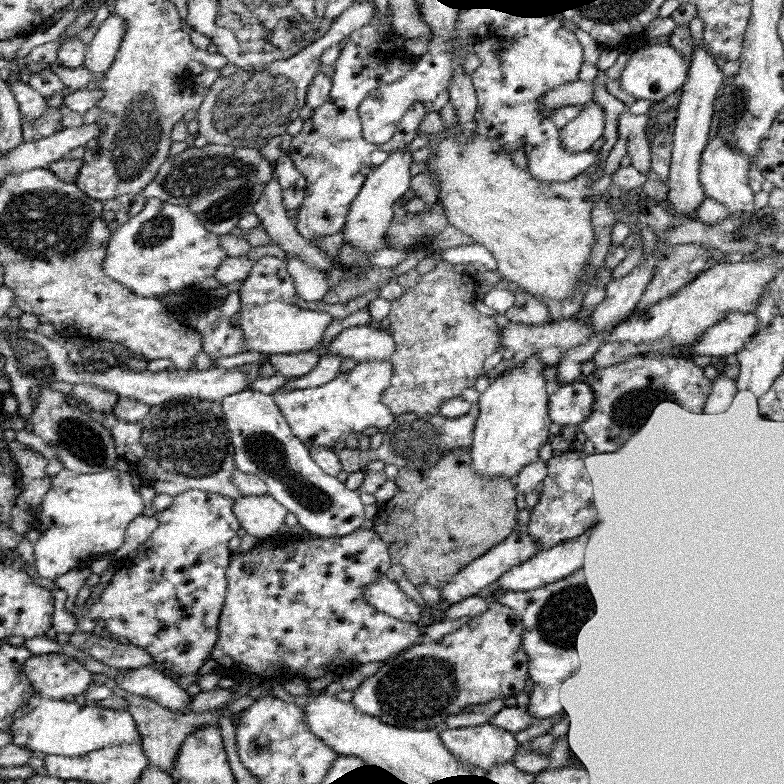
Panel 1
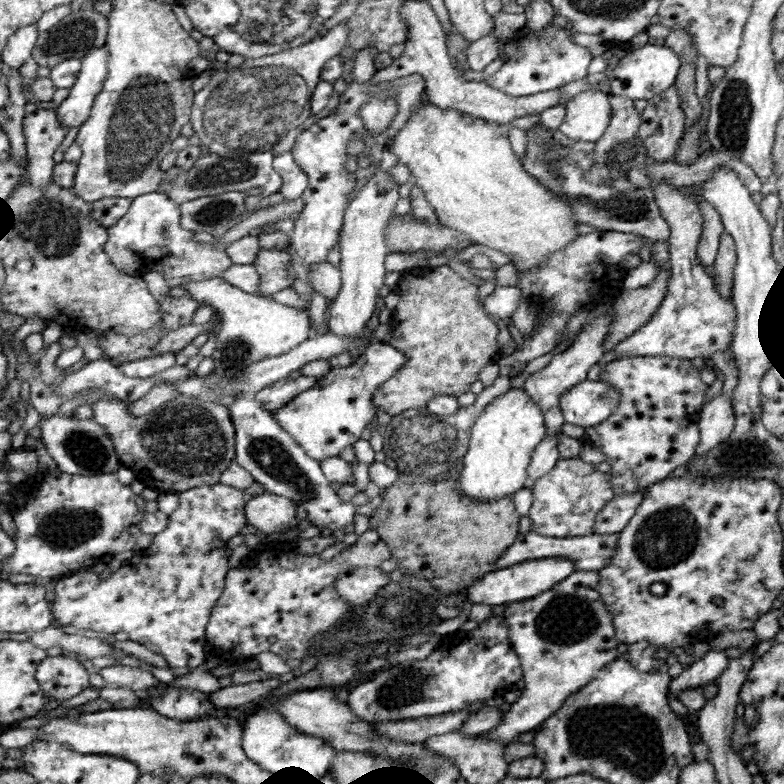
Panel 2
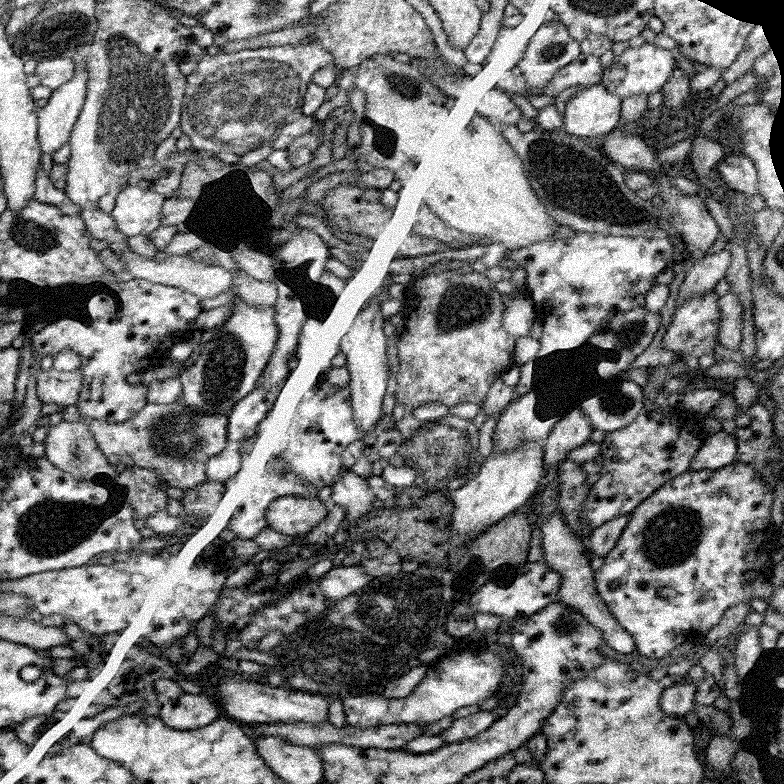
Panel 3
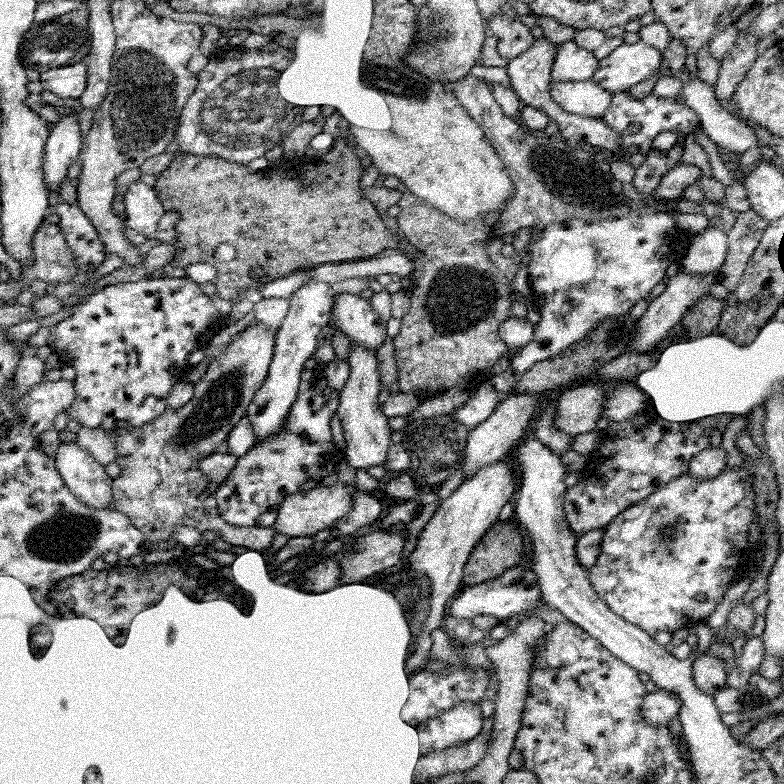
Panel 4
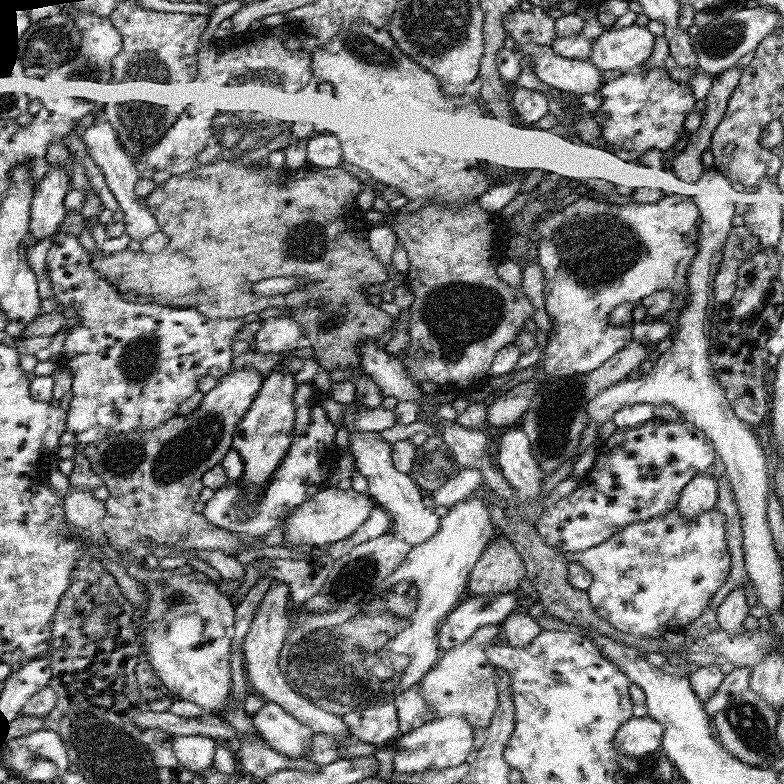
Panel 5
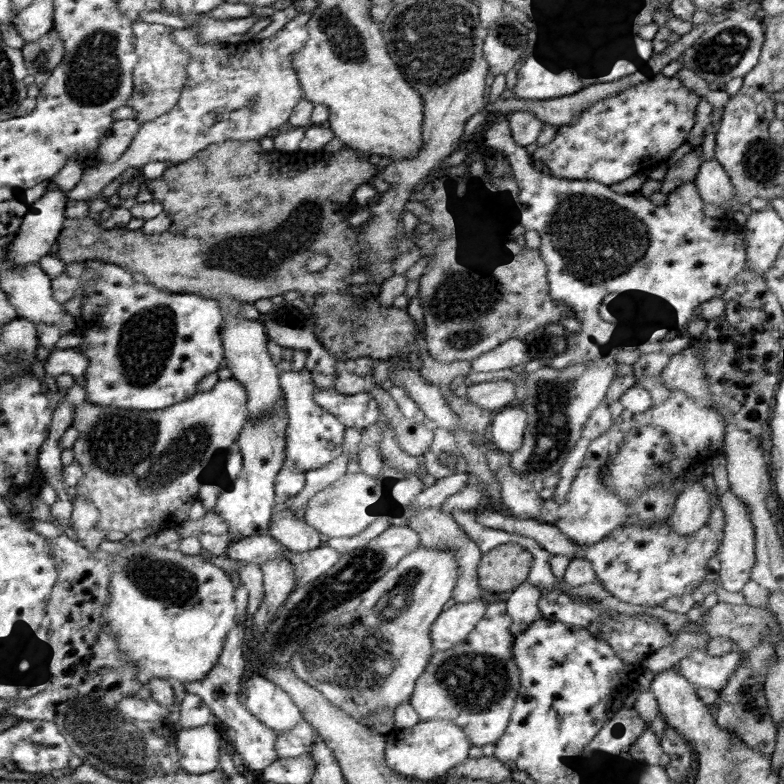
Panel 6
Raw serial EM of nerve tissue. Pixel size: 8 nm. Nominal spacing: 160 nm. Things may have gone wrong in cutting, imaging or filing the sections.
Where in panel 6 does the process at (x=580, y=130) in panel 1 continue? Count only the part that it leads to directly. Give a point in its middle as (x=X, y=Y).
(x=538, y=78)

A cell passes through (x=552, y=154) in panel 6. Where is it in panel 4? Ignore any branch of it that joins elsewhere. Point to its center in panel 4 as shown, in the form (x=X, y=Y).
(x=655, y=115)

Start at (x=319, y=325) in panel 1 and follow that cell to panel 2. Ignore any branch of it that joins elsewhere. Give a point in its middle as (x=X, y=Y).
(x=255, y=329)

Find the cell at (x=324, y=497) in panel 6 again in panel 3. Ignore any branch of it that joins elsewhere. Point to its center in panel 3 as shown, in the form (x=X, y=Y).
(x=294, y=516)

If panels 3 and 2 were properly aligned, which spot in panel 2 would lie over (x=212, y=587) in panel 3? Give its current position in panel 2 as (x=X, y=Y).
(x=208, y=585)

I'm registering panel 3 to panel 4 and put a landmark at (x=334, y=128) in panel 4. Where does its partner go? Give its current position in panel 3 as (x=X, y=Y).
(x=326, y=123)

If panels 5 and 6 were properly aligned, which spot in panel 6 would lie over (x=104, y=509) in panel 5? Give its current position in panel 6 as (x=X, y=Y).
(x=106, y=497)

